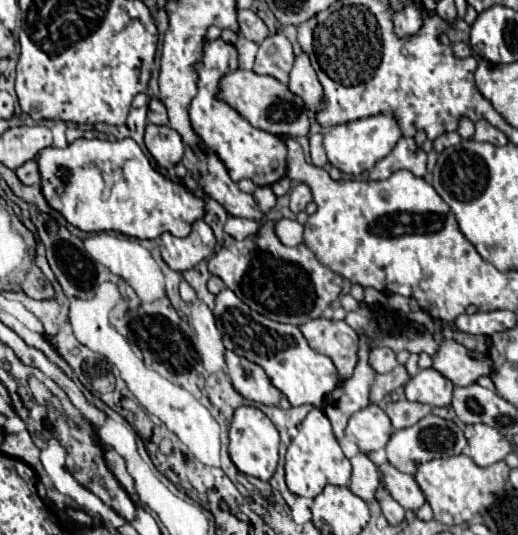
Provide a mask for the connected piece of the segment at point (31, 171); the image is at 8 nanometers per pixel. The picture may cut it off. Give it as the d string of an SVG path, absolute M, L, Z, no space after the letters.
M34 159L28 161L28 163L24 163L22 167L18 167L18 169L16 169L16 175L18 175L18 179L20 179L24 185L40 185L38 165L36 165Z

